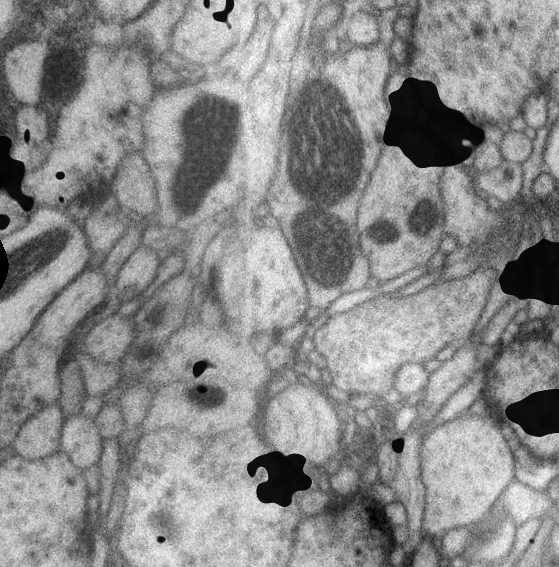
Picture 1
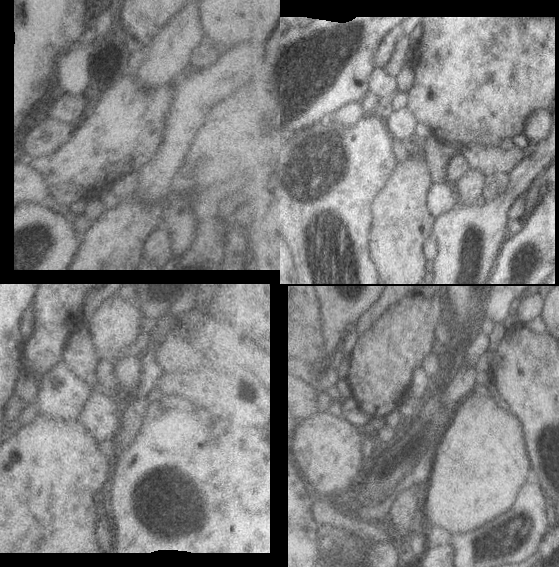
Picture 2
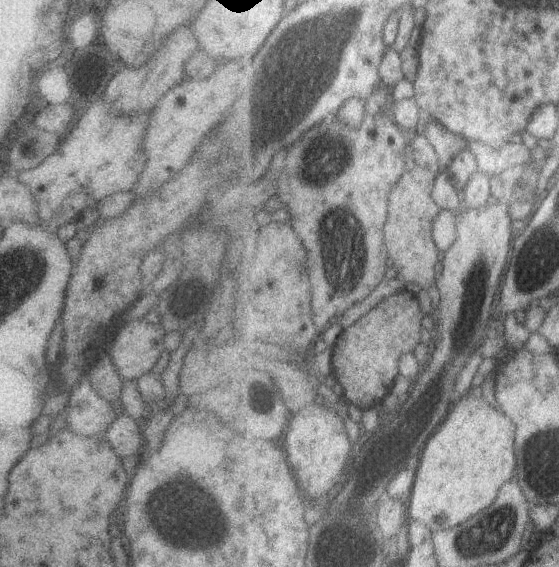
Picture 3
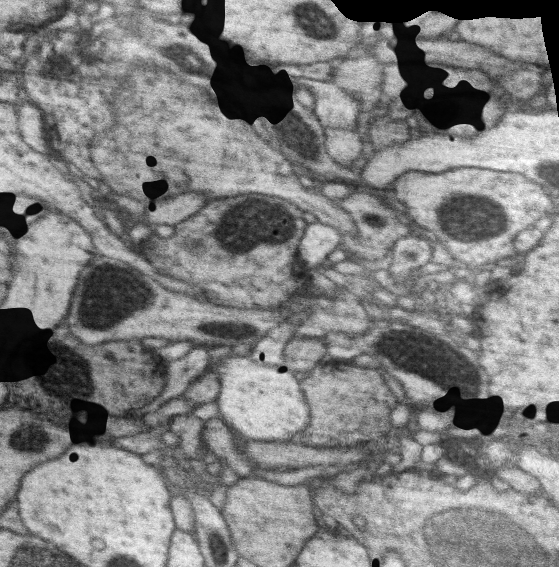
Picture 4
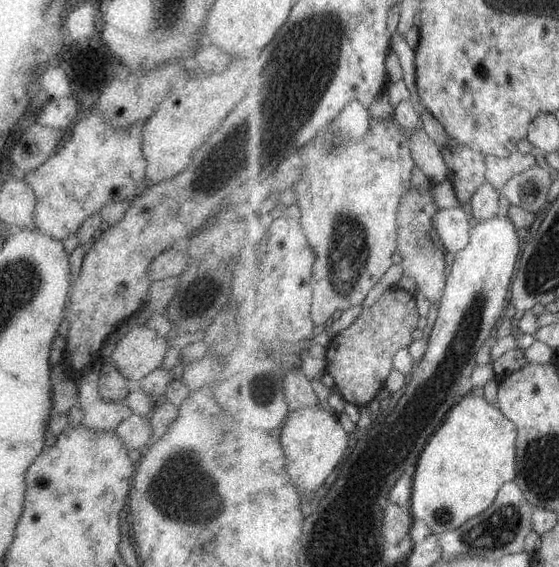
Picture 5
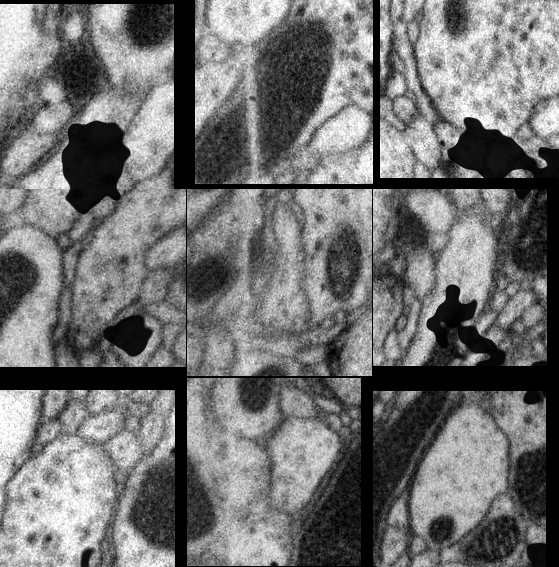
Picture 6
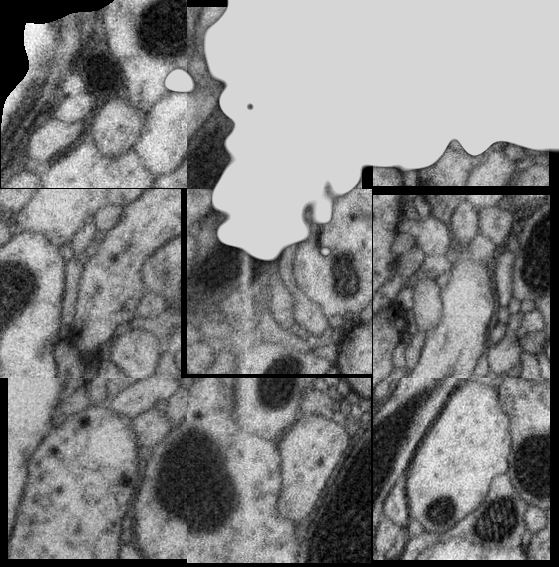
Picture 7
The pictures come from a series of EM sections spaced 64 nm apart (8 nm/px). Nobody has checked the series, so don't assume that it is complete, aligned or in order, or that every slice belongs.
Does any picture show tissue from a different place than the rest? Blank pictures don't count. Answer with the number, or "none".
4

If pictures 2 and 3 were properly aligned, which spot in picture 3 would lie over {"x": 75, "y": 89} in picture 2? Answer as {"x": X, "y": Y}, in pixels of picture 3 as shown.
{"x": 51, "y": 102}

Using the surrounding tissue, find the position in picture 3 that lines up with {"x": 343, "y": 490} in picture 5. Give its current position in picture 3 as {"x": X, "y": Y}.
{"x": 343, "y": 497}

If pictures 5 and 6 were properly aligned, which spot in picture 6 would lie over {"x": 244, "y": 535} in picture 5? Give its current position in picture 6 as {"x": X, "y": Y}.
{"x": 232, "y": 552}

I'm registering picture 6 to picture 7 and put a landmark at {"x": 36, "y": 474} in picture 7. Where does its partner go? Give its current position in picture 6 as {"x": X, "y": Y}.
{"x": 19, "y": 501}

